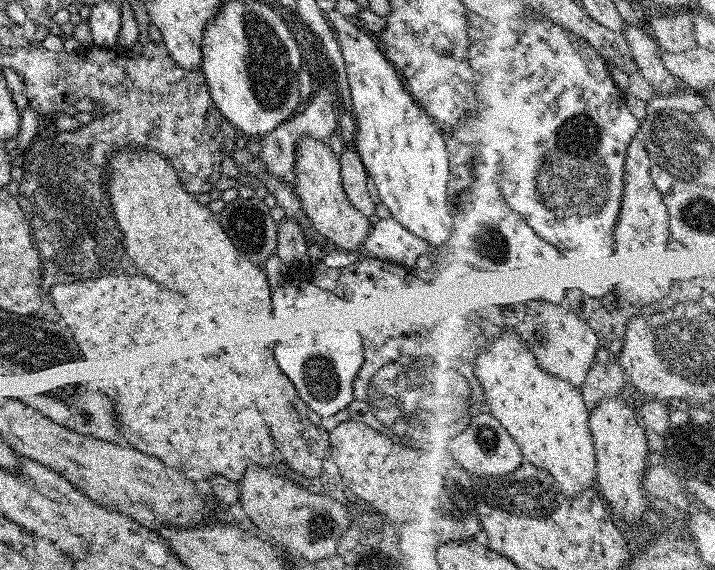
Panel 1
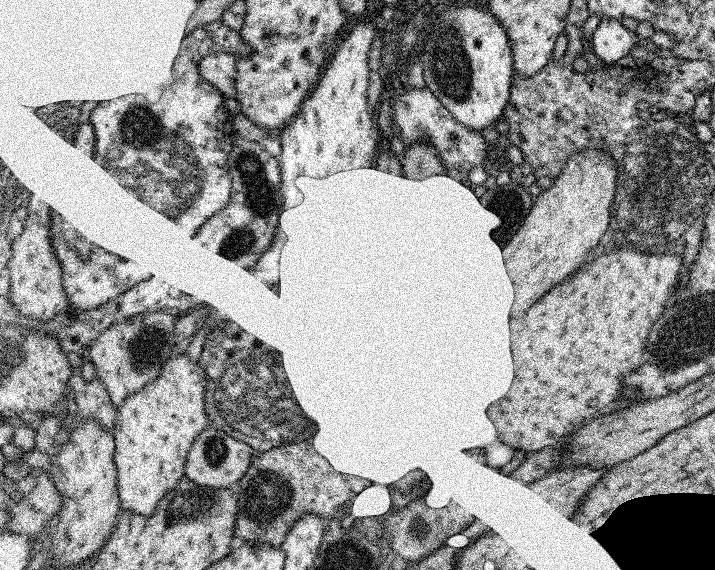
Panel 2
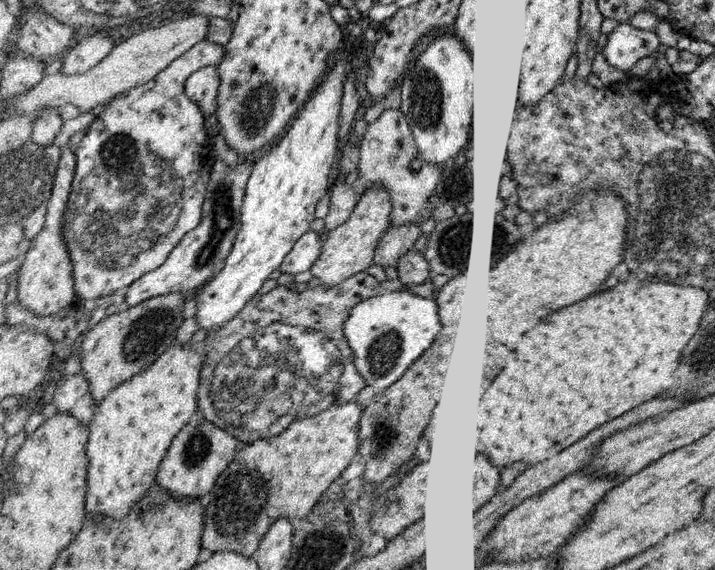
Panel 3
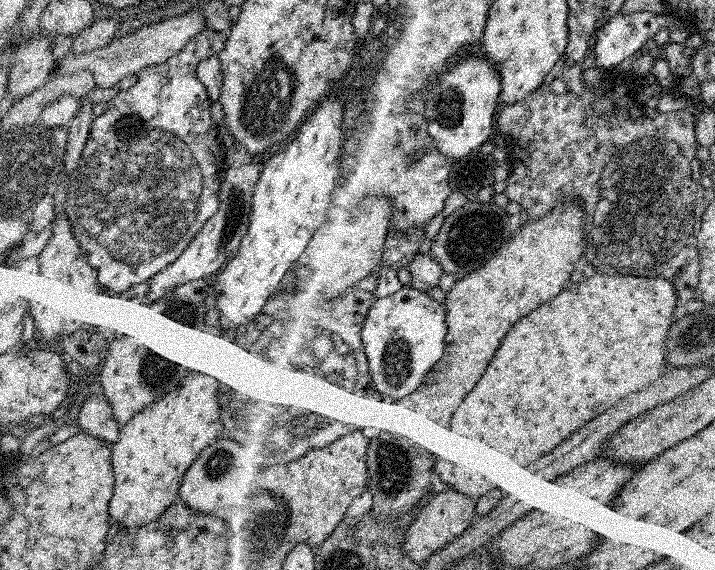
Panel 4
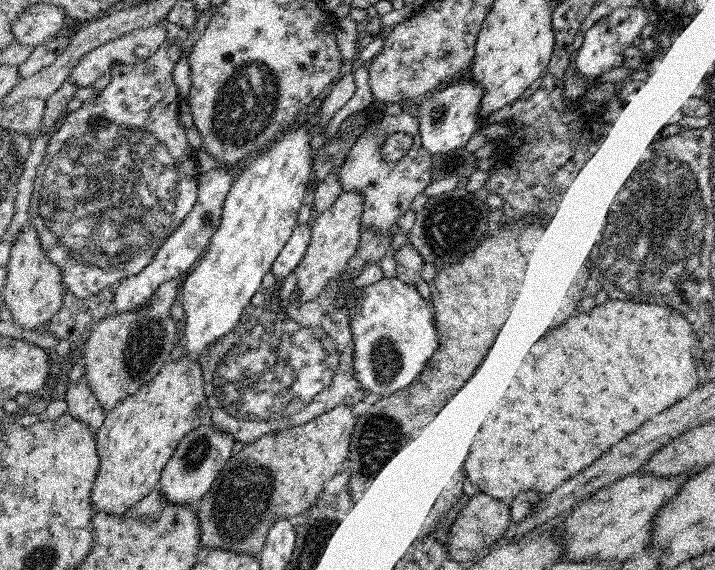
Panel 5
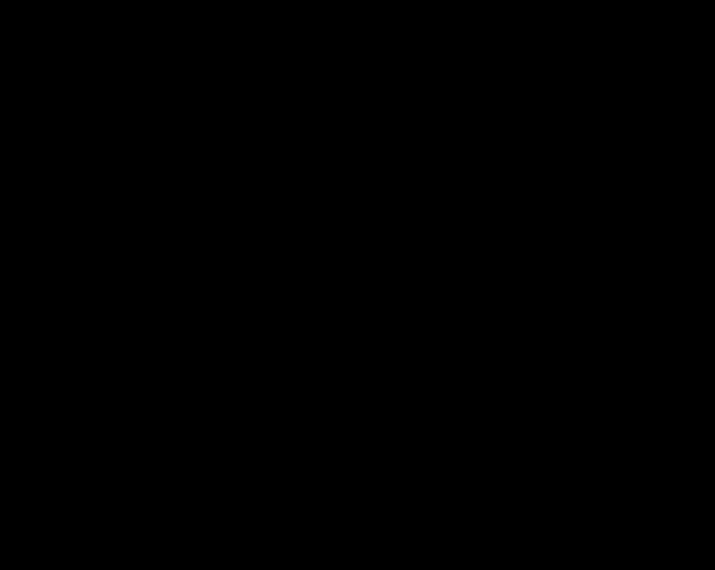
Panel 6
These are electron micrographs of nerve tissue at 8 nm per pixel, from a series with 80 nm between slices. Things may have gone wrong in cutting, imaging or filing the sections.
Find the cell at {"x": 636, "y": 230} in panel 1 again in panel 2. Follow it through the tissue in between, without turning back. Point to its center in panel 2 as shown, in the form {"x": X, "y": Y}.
{"x": 36, "y": 291}

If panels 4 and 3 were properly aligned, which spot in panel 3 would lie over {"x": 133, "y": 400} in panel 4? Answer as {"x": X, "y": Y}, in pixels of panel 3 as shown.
{"x": 107, "y": 385}

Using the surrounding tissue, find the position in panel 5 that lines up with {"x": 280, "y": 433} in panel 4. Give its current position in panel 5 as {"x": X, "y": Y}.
{"x": 270, "y": 399}

